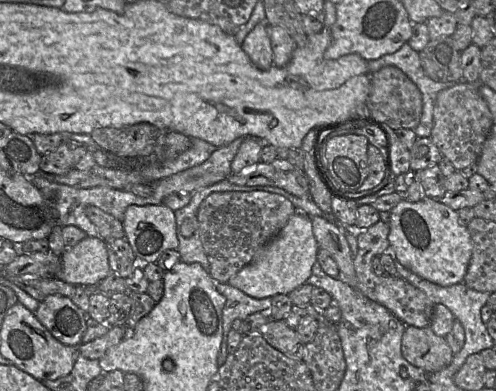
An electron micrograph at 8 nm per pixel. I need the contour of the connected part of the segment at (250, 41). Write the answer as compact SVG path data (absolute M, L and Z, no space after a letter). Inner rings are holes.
M267 23L257 24L246 36L241 47L257 68L268 70L273 66L273 51Z

